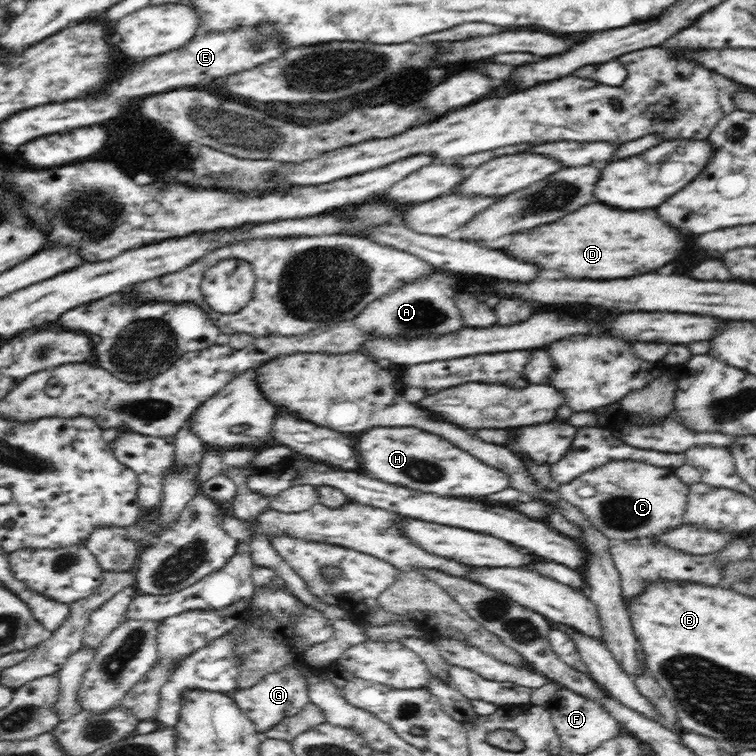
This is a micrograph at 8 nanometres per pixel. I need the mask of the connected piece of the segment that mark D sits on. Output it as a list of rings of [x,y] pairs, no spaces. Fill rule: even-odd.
[[[594,202],[552,224],[532,228],[528,234],[514,234],[512,242],[502,250],[542,270],[558,270],[566,278],[614,280],[662,268],[676,258],[684,244],[686,238],[676,228],[660,222],[656,210],[622,212]]]

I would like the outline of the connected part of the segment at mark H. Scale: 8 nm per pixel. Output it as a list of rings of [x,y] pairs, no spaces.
[[[370,428],[358,438],[358,454],[362,466],[372,472],[374,478],[438,496],[480,498],[509,487],[505,472],[482,463],[469,452],[446,442],[444,437],[420,428]]]

